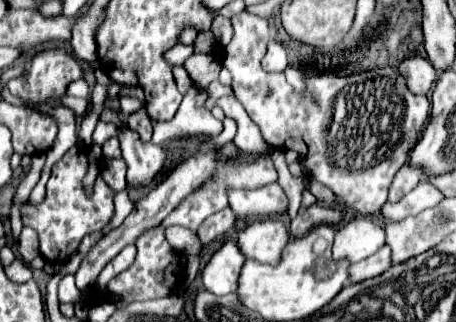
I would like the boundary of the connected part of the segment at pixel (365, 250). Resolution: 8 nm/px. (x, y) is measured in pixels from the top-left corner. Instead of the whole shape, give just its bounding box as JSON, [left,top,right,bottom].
[333,216,385,264]

